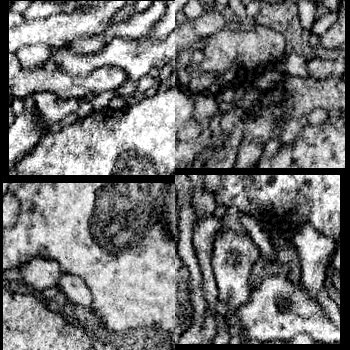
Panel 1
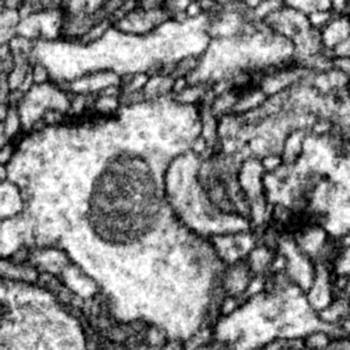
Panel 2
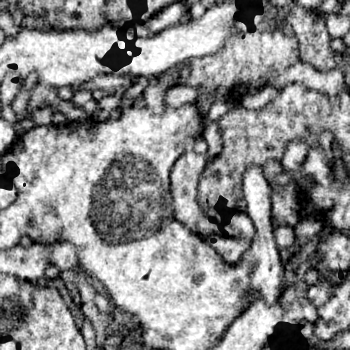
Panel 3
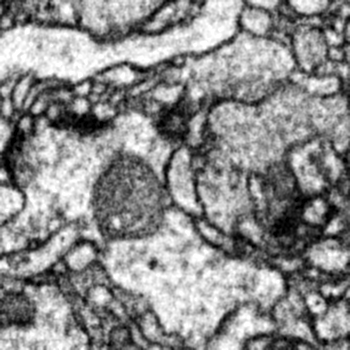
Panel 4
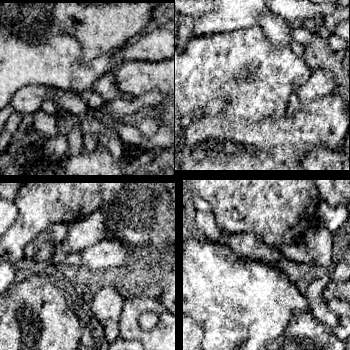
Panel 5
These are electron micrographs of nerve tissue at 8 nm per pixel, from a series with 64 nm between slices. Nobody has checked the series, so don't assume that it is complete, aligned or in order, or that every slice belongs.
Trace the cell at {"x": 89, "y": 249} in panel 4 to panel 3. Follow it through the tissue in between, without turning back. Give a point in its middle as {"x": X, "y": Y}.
{"x": 63, "y": 257}

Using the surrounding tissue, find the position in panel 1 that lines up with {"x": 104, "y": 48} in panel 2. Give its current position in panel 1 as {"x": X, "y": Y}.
{"x": 113, "y": 48}

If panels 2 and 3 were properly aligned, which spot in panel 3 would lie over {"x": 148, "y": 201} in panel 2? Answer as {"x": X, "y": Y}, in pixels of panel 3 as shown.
{"x": 148, "y": 203}

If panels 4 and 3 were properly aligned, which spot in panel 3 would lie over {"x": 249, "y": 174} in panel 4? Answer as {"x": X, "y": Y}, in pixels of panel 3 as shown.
{"x": 248, "y": 174}

